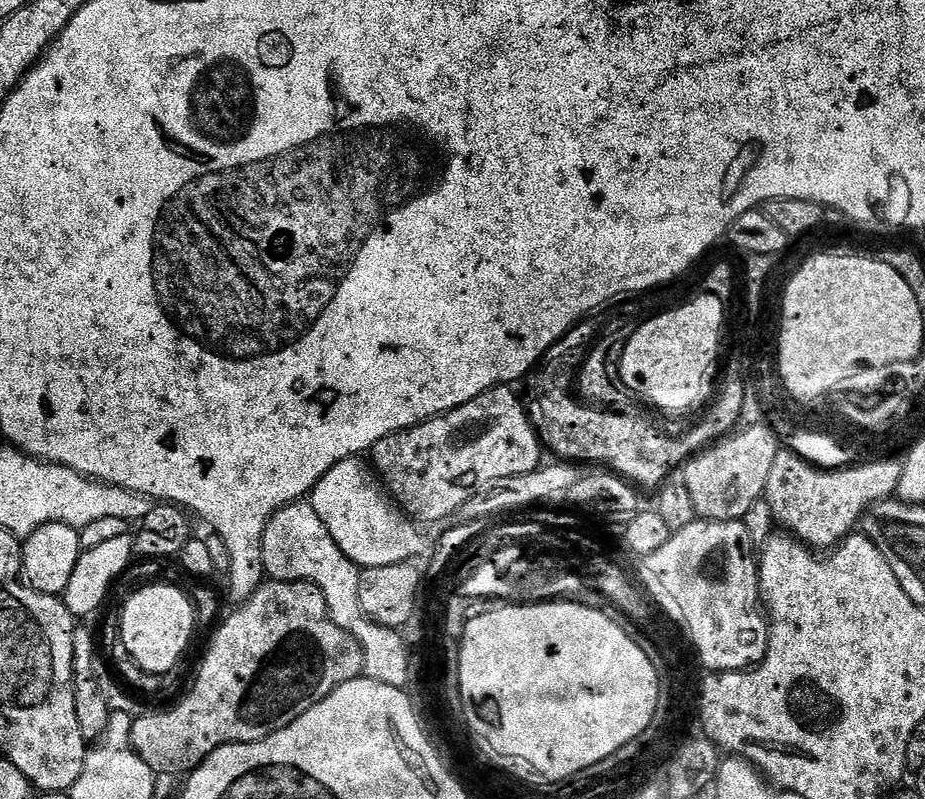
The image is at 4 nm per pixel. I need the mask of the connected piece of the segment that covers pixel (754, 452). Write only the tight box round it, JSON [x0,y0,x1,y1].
[682,422,782,521]

